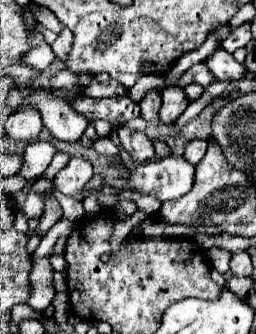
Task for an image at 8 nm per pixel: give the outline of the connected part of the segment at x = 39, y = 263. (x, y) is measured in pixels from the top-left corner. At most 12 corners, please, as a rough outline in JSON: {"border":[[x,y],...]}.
{"border":[[58,222],[46,232],[32,254],[30,308],[42,312],[52,304],[52,266],[48,256],[74,222]]}

